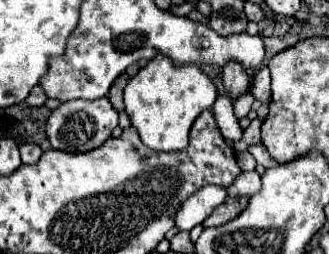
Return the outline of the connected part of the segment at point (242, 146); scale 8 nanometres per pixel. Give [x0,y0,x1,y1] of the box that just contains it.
[235,118,261,152]

